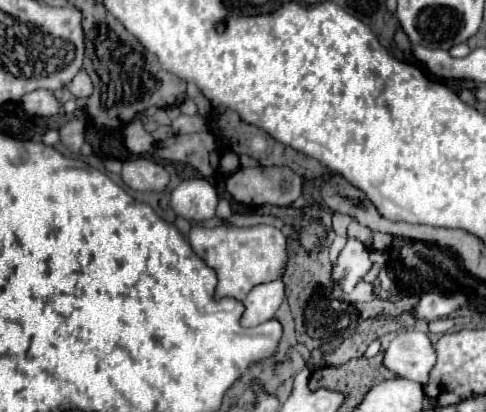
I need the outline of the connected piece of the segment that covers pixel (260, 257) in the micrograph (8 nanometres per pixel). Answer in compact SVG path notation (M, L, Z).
M193 226L189 232L189 244L199 254L209 268L217 274L217 288L215 288L215 300L221 298L235 298L245 300L247 292L261 282L277 280L283 272L283 266L287 262L287 248L285 248L285 236L275 226L253 226L253 228L203 228Z

